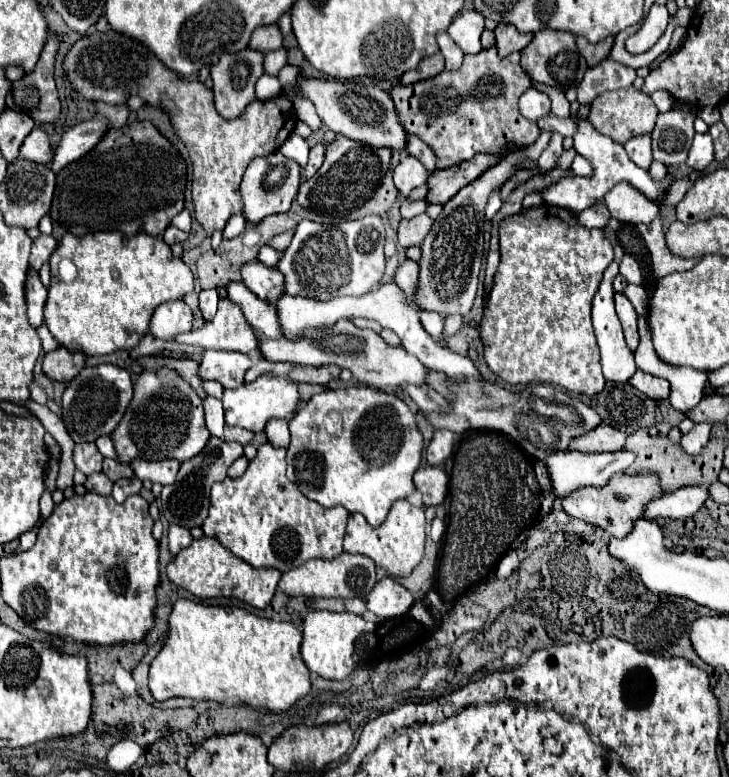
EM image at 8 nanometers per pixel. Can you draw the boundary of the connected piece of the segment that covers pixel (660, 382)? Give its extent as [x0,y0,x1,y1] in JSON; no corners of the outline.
[628,369,670,400]

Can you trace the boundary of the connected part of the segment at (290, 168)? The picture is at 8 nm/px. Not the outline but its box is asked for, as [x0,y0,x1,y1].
[239,152,301,224]

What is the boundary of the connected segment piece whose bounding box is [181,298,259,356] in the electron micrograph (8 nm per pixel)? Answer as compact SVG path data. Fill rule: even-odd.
M219 300L219 308L213 320L205 322L199 330L181 336L181 344L191 344L199 348L213 348L225 352L253 354L259 352L259 342L253 328L241 316L241 310L231 300Z

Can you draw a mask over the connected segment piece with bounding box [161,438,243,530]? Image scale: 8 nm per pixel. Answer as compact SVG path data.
M211 438L203 452L193 456L191 460L185 460L179 468L179 476L175 484L163 486L161 492L161 512L169 520L169 524L179 524L187 530L201 526L207 518L209 510L209 490L215 482L227 478L227 468L243 454L243 446L237 442L225 442L221 438Z

